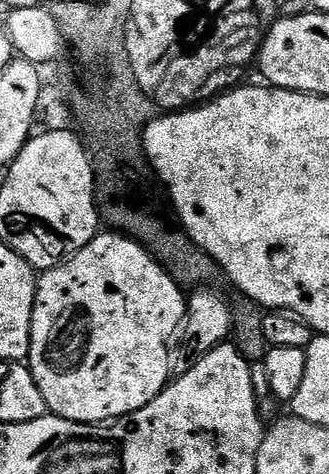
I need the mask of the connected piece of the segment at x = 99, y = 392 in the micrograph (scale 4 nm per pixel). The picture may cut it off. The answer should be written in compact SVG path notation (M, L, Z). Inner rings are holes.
M100 232L86 248L73 254L67 262L61 262L53 270L45 270L39 275L36 284L36 303L32 313L30 328L30 352L26 365L32 371L34 384L38 384L38 392L42 392L42 400L46 400L48 413L56 414L66 420L74 420L82 424L107 424L127 414L138 412L150 404L164 390L170 381L170 347L177 337L186 313L186 294L182 287L164 271L163 266L133 238L125 238L119 232Z

